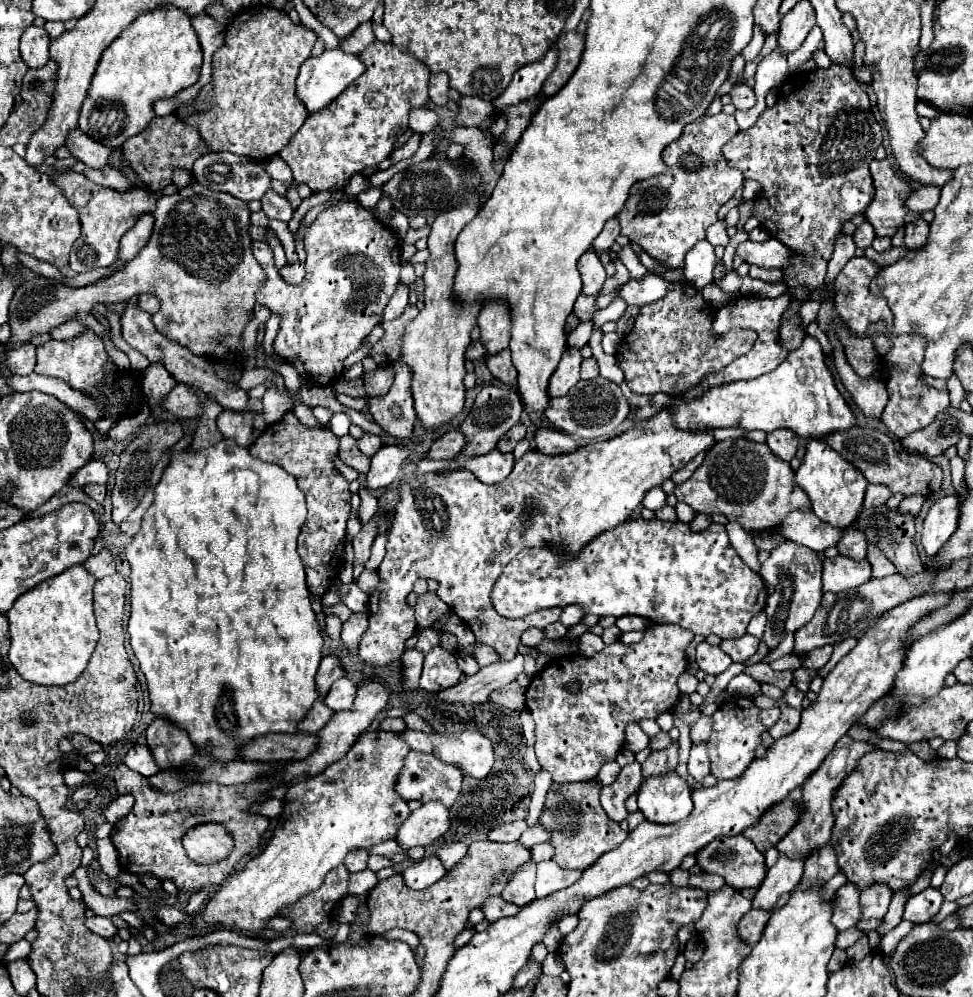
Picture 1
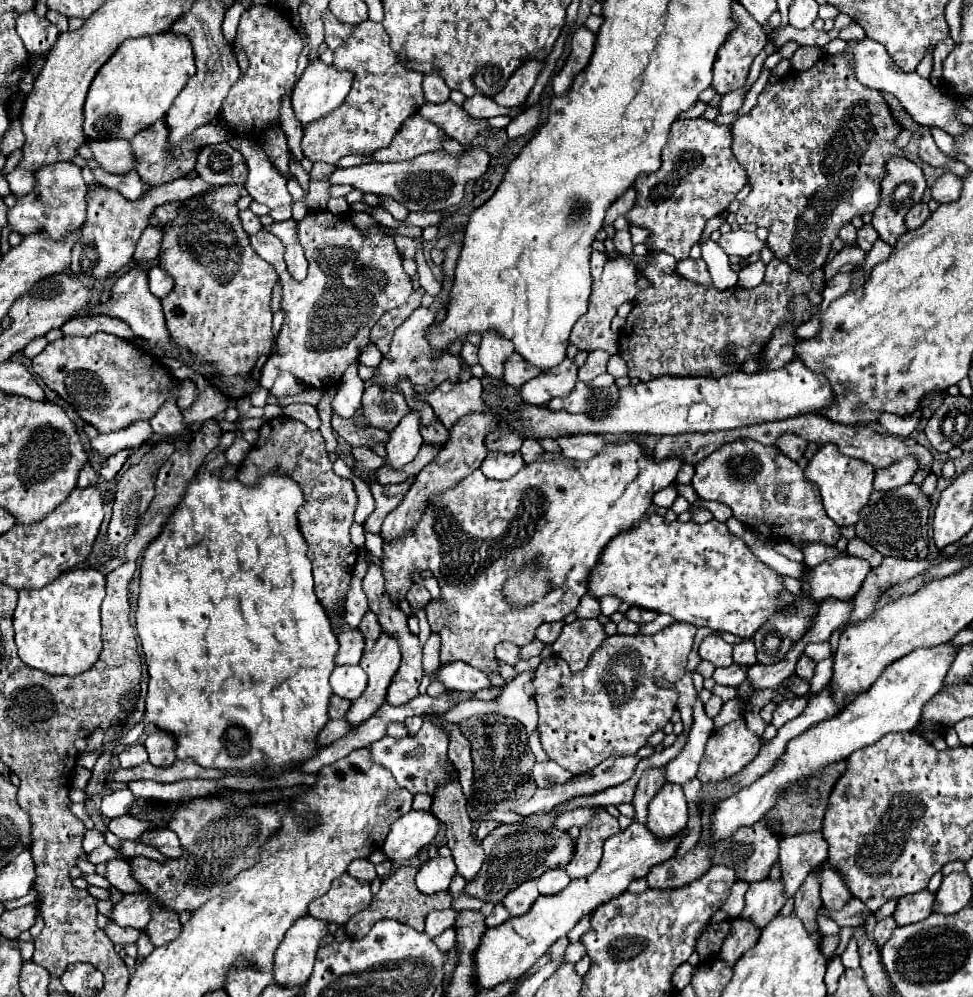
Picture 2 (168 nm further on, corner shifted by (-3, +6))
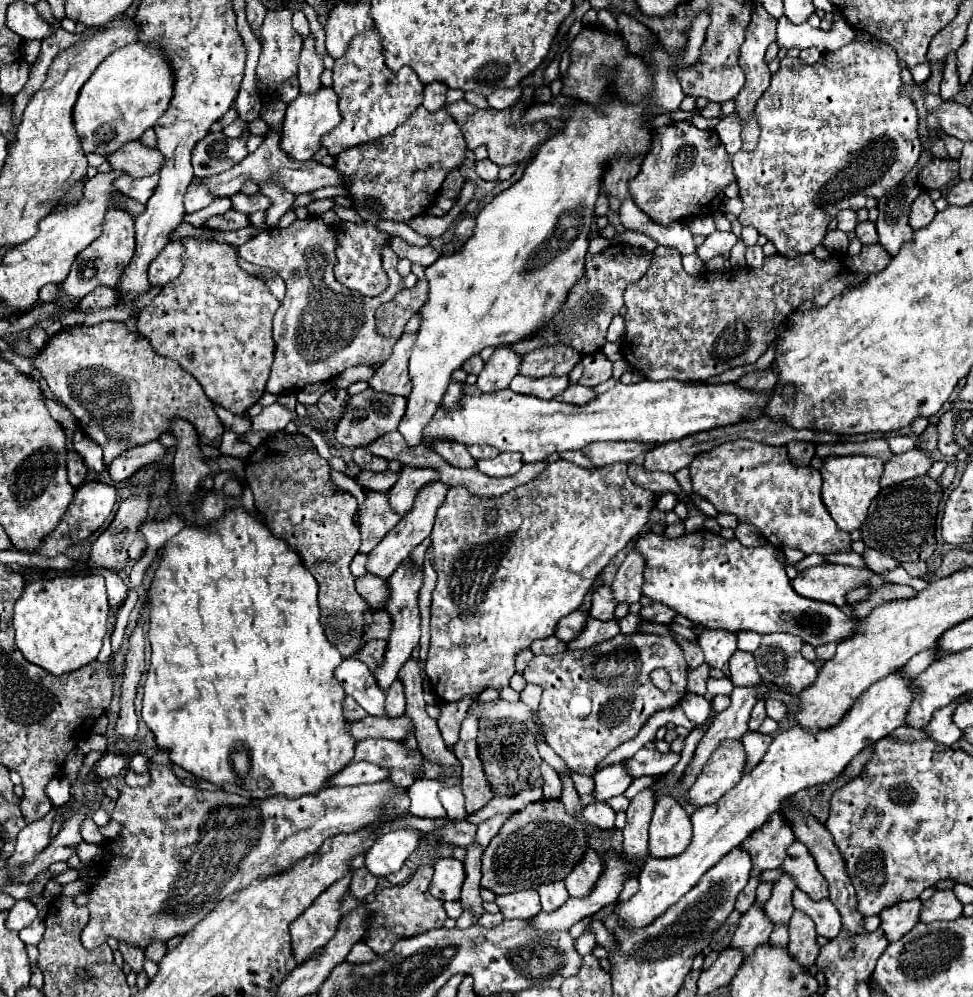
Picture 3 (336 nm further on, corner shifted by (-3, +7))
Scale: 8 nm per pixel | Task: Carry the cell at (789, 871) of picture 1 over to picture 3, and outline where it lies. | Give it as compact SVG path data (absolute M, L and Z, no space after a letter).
M753 904L739 922L739 928L731 940L731 948L739 948L743 952L743 958L749 958L757 946L763 946L769 942L773 924L767 920L761 906Z

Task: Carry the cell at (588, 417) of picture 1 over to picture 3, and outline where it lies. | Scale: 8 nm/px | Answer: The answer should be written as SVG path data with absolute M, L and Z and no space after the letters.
M571 384L563 394L561 394L561 400L565 402L573 402L573 404L585 404L589 400L595 398L595 392L593 388L587 388L587 386L581 386L581 384Z

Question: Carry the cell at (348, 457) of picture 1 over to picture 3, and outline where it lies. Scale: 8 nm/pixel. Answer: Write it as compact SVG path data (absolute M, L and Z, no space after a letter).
M355 448L353 460L361 470L373 470L373 472L385 472L387 470L387 460L371 454L367 448Z

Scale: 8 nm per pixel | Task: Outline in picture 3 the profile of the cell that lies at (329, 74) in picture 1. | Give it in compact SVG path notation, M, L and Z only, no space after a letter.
M321 88L315 96L299 94L287 106L287 114L283 120L283 136L281 136L281 150L293 160L311 160L313 154L321 148L321 138L331 132L341 122L341 112L337 104L337 94L333 88Z

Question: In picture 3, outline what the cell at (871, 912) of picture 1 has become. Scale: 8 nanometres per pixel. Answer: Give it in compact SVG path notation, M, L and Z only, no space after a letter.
M797 888L793 892L793 906L815 922L819 936L835 938L841 932L841 916L831 900L811 900L805 892Z

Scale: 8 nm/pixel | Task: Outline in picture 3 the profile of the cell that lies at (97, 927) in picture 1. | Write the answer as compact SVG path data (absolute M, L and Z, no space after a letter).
M119 942L119 950L121 950L121 954L123 954L123 960L129 964L129 968L131 968L135 974L139 974L139 972L143 970L145 952L139 950L139 948L133 948L133 946L125 944L125 942Z

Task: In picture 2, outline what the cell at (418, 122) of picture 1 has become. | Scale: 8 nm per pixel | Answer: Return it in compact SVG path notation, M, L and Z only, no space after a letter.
M453 101L447 103L425 103L421 107L421 115L427 117L427 121L433 121L435 125L439 125L449 137L457 139L461 145L469 145L479 131L487 129L487 121L477 121L473 117L469 117L463 107L455 105Z

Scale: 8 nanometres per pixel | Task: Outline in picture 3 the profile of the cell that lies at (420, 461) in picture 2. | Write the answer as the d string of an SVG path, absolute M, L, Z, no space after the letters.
M361 470L359 476L355 476L355 482L367 490L373 490L373 492L389 492L391 486L397 482L399 474L397 472L365 472Z

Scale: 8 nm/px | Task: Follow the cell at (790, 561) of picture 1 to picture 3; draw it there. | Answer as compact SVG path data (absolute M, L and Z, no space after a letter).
M763 636L761 646L753 652L761 678L769 684L789 686L789 692L799 696L817 678L817 668L801 656L801 646L803 640L799 636Z

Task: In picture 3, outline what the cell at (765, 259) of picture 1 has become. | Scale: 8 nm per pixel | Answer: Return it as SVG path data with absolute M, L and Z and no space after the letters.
M715 230L713 234L709 234L705 238L705 242L701 246L697 246L697 256L701 258L701 262L709 262L715 256L731 252L735 242L737 242L737 236L733 232L719 232L719 230Z

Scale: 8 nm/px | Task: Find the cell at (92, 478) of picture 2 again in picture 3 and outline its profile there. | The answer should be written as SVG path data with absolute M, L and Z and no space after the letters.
M77 452L67 454L67 474L69 474L69 484L75 488L83 482L83 478L87 474L87 468L85 468L85 464Z

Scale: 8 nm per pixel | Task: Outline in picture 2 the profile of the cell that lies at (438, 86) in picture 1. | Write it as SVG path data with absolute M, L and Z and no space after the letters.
M439 73L425 75L423 91L425 91L425 101L427 103L445 103L445 101L449 101L449 93L451 93Z

